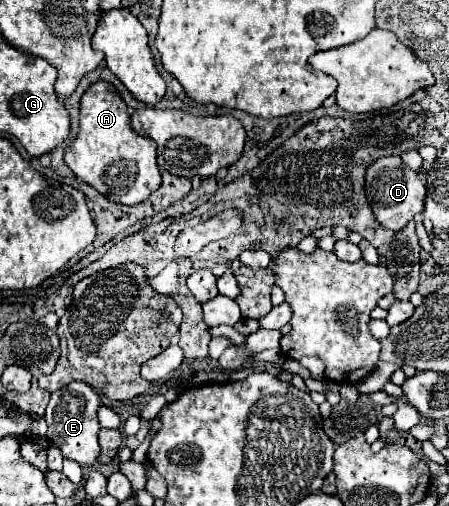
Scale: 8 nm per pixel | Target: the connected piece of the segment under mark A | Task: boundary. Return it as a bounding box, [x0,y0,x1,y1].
[64,81,160,205]

